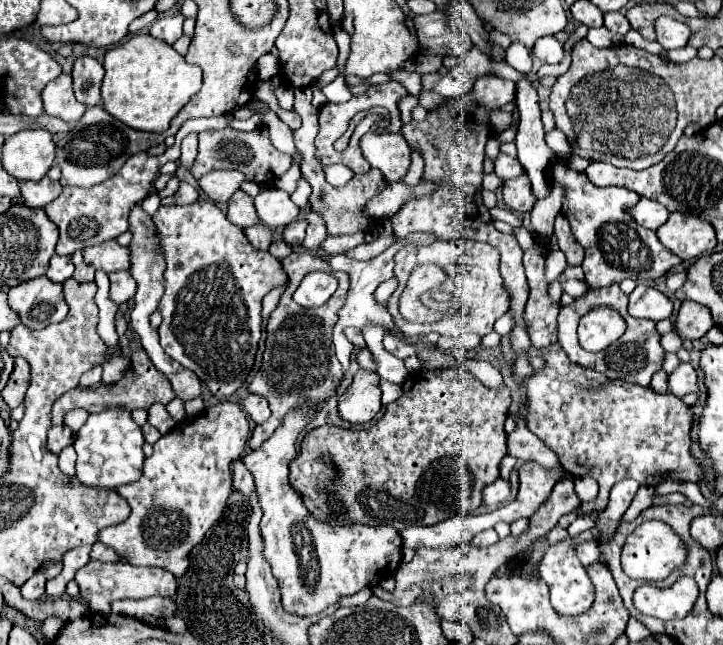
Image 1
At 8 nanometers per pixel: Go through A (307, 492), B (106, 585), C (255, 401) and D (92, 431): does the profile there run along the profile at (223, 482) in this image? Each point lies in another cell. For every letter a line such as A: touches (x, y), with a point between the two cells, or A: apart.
A: apart
B: touches (150, 566)
C: touches (246, 414)
D: touches (134, 480)

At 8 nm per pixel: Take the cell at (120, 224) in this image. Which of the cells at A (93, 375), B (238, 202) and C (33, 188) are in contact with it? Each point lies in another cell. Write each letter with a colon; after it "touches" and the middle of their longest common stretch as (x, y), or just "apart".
A: apart
B: apart
C: touches (54, 198)

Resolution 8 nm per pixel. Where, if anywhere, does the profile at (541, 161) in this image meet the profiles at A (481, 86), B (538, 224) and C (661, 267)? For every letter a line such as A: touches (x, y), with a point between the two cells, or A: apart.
A: touches (515, 91)
B: touches (548, 194)
C: touches (548, 168)

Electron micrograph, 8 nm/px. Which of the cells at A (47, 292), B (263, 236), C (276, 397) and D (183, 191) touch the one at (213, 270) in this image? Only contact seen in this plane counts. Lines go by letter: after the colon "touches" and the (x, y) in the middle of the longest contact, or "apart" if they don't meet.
A: apart
B: touches (251, 243)
C: touches (285, 271)
D: touches (179, 205)

